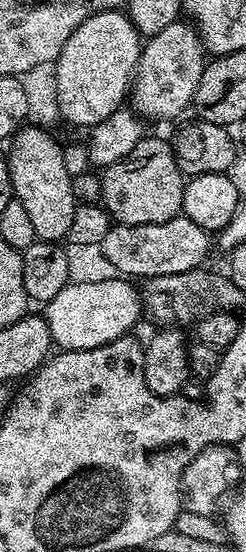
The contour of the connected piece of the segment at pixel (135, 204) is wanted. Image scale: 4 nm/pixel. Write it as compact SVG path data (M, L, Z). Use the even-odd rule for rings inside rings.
M146 137L102 175L104 197L102 206L116 223L126 225L158 225L170 221L182 211L182 197L186 176L181 171L171 142Z

